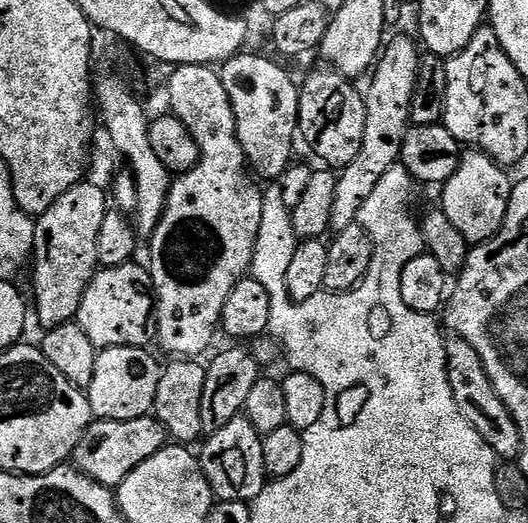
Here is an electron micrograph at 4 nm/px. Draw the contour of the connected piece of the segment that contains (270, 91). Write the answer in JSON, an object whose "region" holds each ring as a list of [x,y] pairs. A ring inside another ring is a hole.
{"region":[[[240,53],[234,55],[232,59],[227,60],[222,64],[221,74],[223,77],[223,84],[225,85],[225,93],[229,93],[229,101],[233,105],[233,113],[235,114],[235,120],[237,121],[237,137],[241,141],[243,146],[243,152],[247,155],[248,164],[253,168],[256,176],[264,175],[267,181],[278,181],[282,179],[283,175],[287,172],[287,168],[291,166],[293,162],[293,156],[291,154],[295,151],[295,139],[297,143],[297,132],[299,129],[299,93],[300,88],[297,83],[291,80],[291,75],[283,67],[278,67],[271,59],[266,59],[263,55],[247,55],[248,53]]]}

